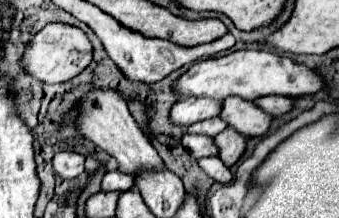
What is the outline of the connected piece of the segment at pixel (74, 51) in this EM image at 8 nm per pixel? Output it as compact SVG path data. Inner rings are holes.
M47 24L27 46L23 66L35 78L45 84L59 84L81 74L93 60L93 46L83 30L67 24Z

